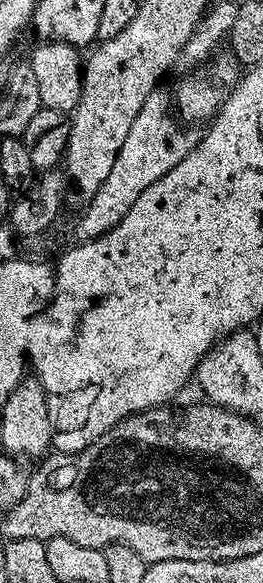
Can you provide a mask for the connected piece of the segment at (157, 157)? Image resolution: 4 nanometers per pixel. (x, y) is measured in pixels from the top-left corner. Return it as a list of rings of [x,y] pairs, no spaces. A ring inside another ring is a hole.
[[[154,89],[152,95],[144,99],[144,107],[140,107],[140,115],[136,115],[136,123],[132,123],[132,131],[128,131],[128,139],[124,139],[124,147],[120,147],[108,179],[104,179],[100,191],[96,191],[96,195],[83,204],[86,206],[74,225],[76,232],[97,235],[116,227],[116,223],[128,215],[132,203],[140,199],[140,191],[152,187],[156,179],[168,175],[168,171],[172,171],[172,167],[176,167],[176,163],[180,163],[180,159],[184,159],[184,155],[188,155],[188,151],[192,151],[198,144],[199,130],[183,127],[175,120],[172,116],[171,94],[167,91],[165,93],[164,89]]]

